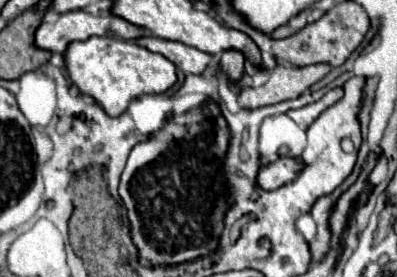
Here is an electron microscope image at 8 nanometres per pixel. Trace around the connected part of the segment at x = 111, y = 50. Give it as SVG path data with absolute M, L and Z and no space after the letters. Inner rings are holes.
M92 35L86 41L72 41L64 51L64 65L80 93L90 95L110 117L126 111L128 103L142 93L164 93L176 83L176 67L162 55L152 53L132 41Z

